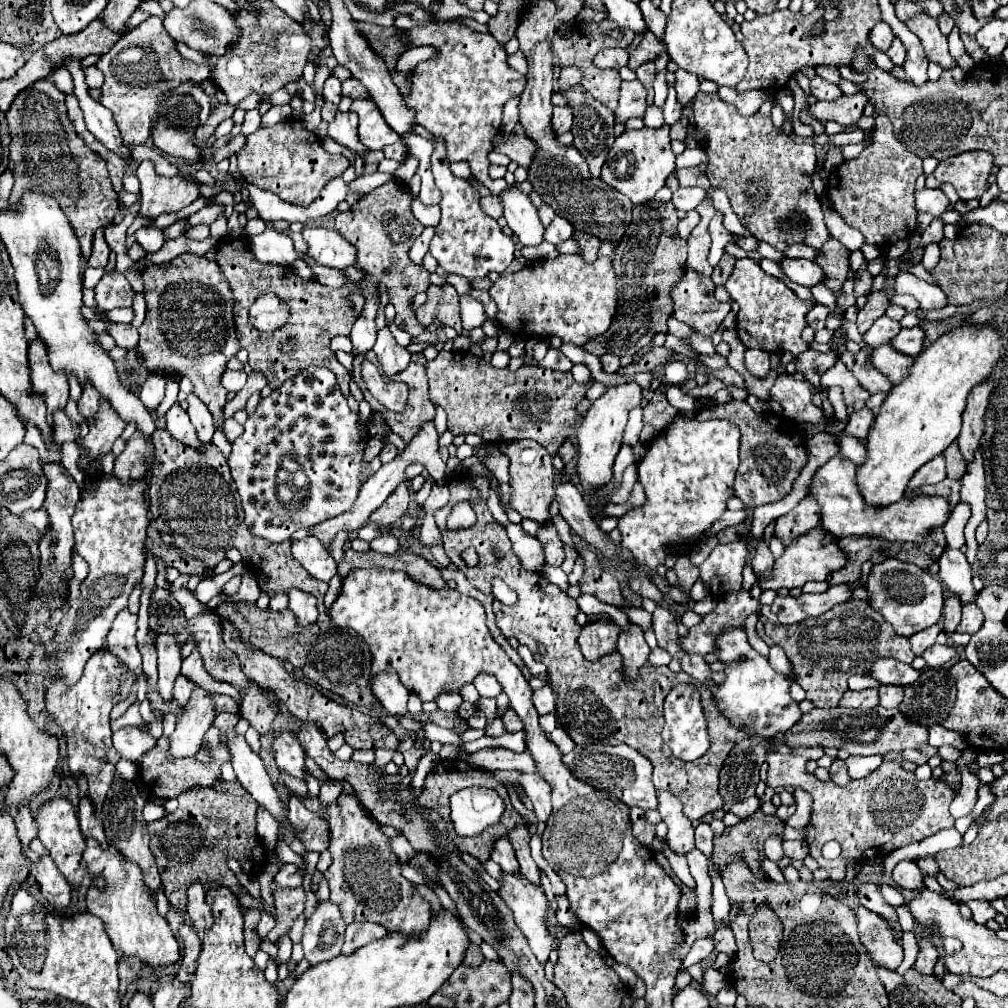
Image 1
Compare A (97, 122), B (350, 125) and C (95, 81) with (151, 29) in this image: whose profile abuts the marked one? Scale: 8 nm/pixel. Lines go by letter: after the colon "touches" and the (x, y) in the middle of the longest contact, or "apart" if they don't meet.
A: touches (115, 123)
B: apart
C: touches (102, 74)

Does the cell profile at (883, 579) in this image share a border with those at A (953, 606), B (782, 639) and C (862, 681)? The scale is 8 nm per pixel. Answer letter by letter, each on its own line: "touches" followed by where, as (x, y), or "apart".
A: touches (942, 609)
B: touches (885, 620)
C: apart

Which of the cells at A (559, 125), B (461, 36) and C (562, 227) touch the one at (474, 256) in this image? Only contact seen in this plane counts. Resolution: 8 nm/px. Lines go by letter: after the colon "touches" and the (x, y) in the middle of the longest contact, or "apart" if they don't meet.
A: apart
B: touches (446, 146)
C: apart

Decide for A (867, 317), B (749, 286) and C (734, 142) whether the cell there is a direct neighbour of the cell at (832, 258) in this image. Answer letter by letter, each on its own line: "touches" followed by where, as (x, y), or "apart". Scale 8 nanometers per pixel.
A: apart
B: apart
C: touches (824, 243)

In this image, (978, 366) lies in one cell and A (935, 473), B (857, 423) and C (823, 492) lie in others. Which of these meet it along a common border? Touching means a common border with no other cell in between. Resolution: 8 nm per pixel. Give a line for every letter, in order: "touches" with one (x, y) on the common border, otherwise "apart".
A: touches (921, 466)
B: touches (870, 427)
C: touches (866, 499)

